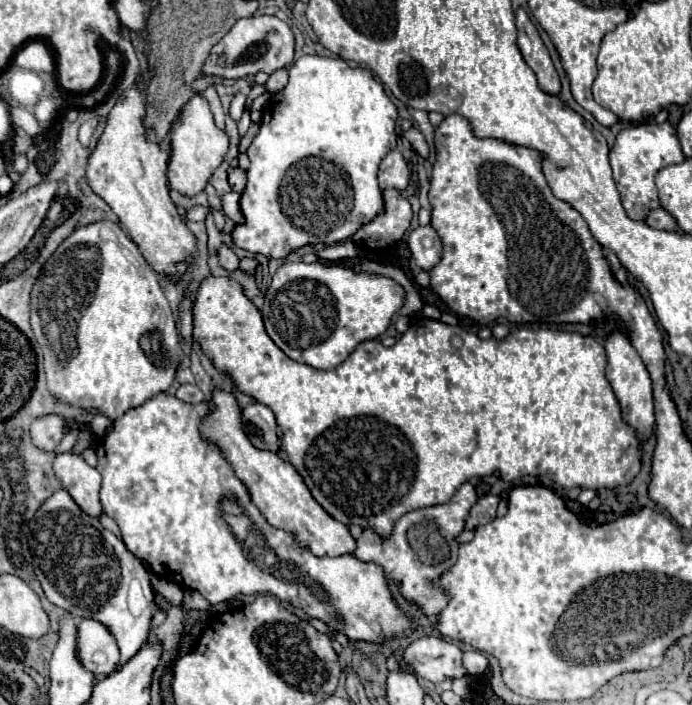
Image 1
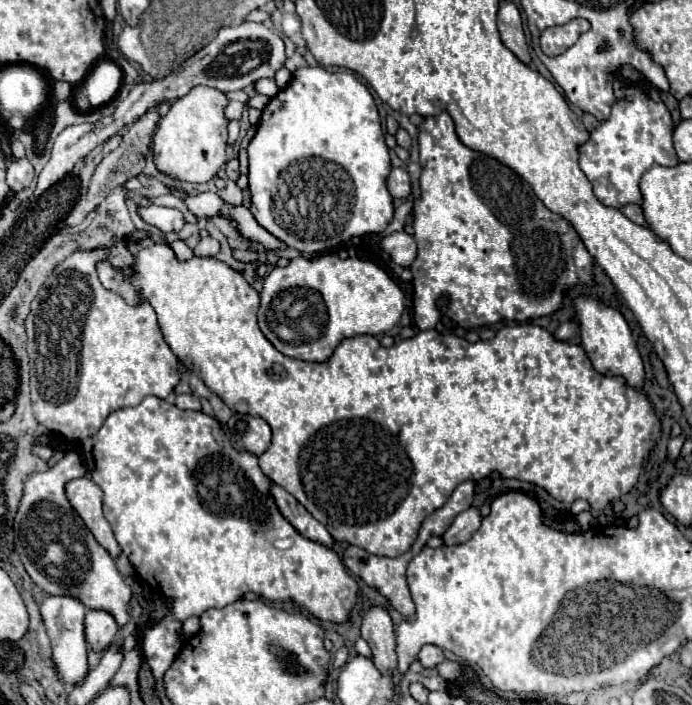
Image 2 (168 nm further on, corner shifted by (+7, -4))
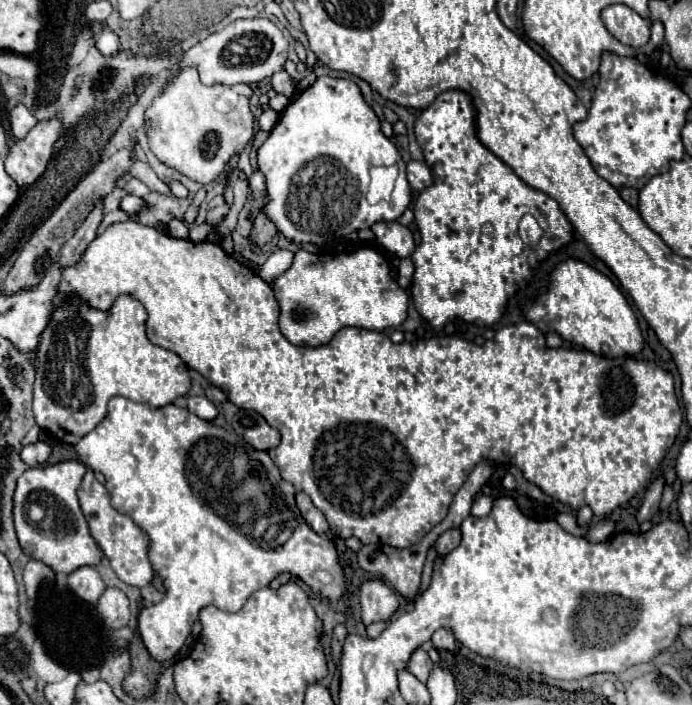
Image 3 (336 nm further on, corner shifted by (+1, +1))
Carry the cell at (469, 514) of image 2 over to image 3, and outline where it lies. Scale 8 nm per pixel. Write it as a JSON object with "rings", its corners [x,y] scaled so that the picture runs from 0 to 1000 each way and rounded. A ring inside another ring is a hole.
{"rings":[[[650,749],[650,752],[645,752],[645,755],[630,766],[627,774],[630,774],[633,786],[642,789],[642,786],[647,786],[650,780],[656,780],[656,777],[665,772],[665,763],[668,763],[665,749]]]}

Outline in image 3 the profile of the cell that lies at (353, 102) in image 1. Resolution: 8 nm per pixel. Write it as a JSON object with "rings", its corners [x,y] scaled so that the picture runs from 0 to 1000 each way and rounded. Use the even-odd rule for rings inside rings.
{"rings":[[[460,108],[451,122],[431,130],[425,142],[419,142],[419,148],[405,159],[405,167],[393,182],[387,199],[373,210],[373,238],[384,250],[387,278],[387,289],[379,295],[379,301],[399,318],[402,329],[425,346],[471,346],[474,340],[503,335],[506,329],[523,323],[535,323],[543,315],[575,312],[575,306],[584,301],[584,292],[590,292],[592,287],[590,270],[581,270],[581,278],[572,281],[572,289],[549,287],[543,292],[532,289],[526,275],[532,272],[532,238],[569,233],[578,241],[572,264],[590,264],[587,233],[581,230],[572,207],[552,190],[549,170],[526,142],[517,119],[503,111]]]}

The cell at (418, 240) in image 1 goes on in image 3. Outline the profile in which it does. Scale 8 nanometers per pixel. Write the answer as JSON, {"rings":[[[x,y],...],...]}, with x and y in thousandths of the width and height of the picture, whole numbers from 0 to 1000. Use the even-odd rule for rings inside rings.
{"rings":[[[546,315],[538,321],[538,329],[561,357],[569,357],[578,366],[590,366],[601,352],[595,329],[575,315]]]}

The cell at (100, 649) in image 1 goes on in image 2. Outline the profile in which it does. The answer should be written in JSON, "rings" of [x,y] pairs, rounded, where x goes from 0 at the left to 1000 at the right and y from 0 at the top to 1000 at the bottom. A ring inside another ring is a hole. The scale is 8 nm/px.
{"rings":[[[130,864],[124,870],[124,906],[136,923],[153,921],[171,898],[171,884],[156,867]]]}

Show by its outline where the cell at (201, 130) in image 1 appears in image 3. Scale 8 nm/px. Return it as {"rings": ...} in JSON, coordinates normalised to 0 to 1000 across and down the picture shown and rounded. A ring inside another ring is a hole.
{"rings":[[[280,96],[263,99],[211,156],[217,213],[260,247],[289,261],[309,258],[324,244],[332,221],[347,216],[367,193],[367,165],[358,153],[361,136],[364,125],[358,119],[295,122]]]}

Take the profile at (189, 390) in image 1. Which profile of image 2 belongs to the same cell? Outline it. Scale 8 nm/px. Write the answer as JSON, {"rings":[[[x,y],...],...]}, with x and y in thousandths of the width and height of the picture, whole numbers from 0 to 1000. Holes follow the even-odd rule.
{"rings":[[[257,560],[254,563],[254,577],[275,580],[275,583],[289,583],[289,566],[283,560]]]}

